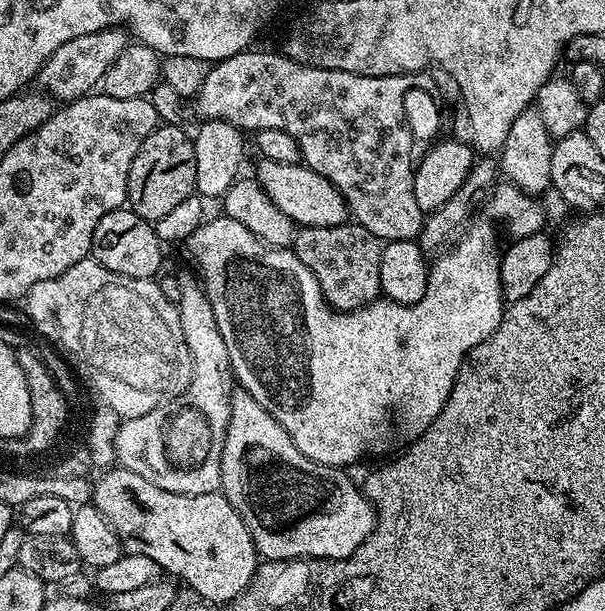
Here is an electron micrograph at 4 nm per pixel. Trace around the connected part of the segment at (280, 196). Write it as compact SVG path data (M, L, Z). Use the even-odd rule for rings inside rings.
M261 161L255 177L260 186L270 196L270 200L282 211L297 227L305 226L341 226L349 221L348 205L324 176L318 176L308 166L303 164L278 164L277 162Z

